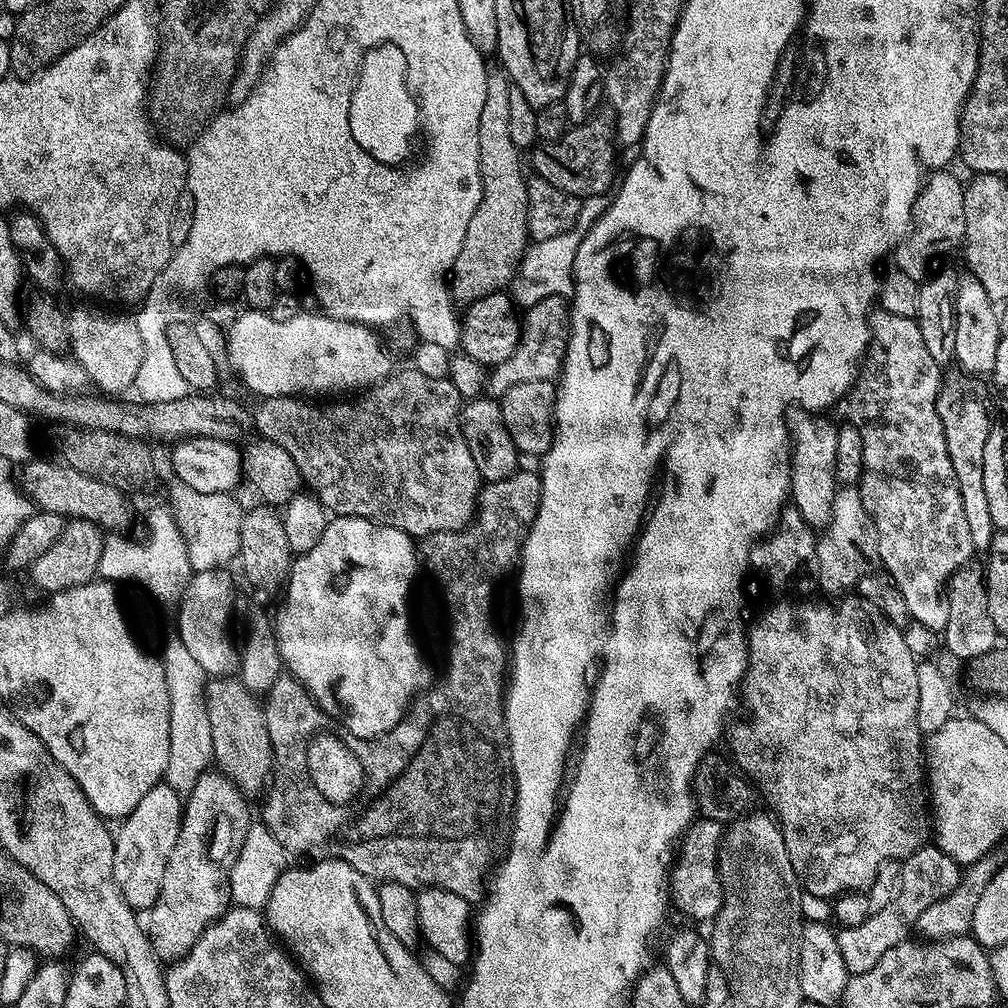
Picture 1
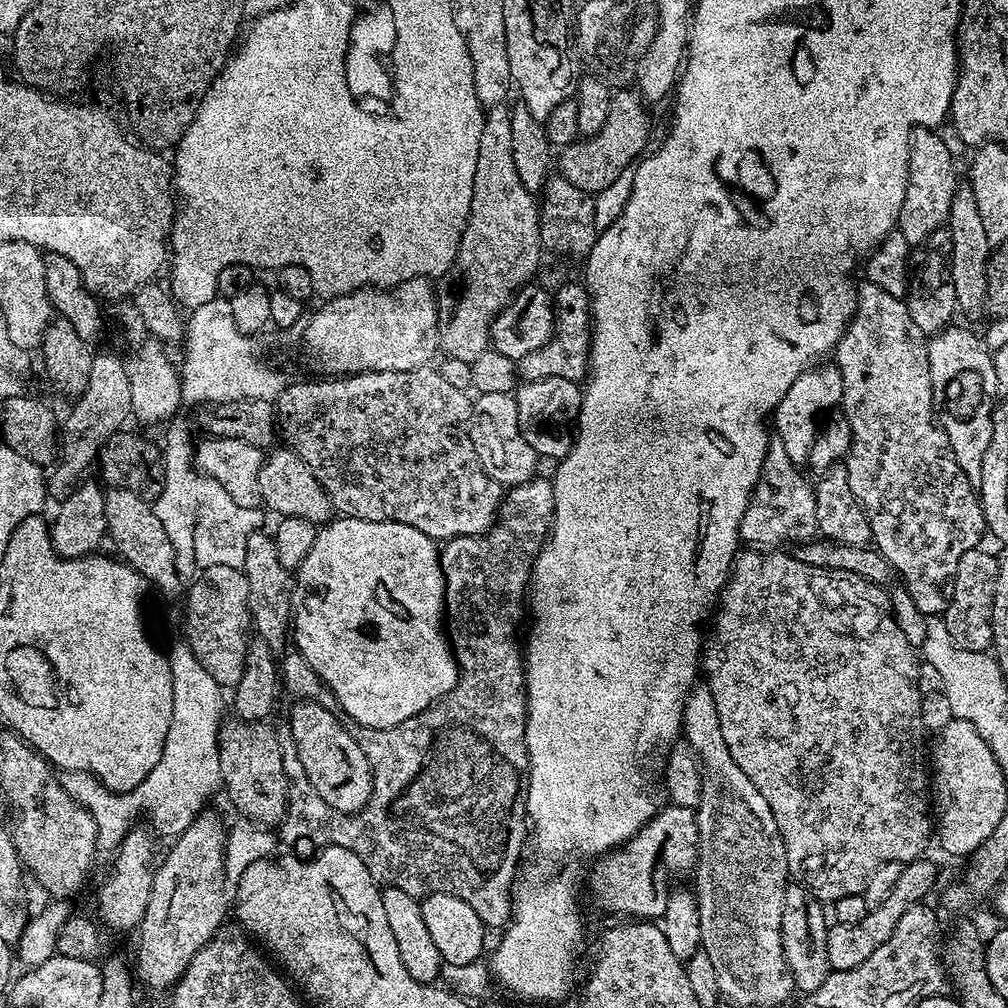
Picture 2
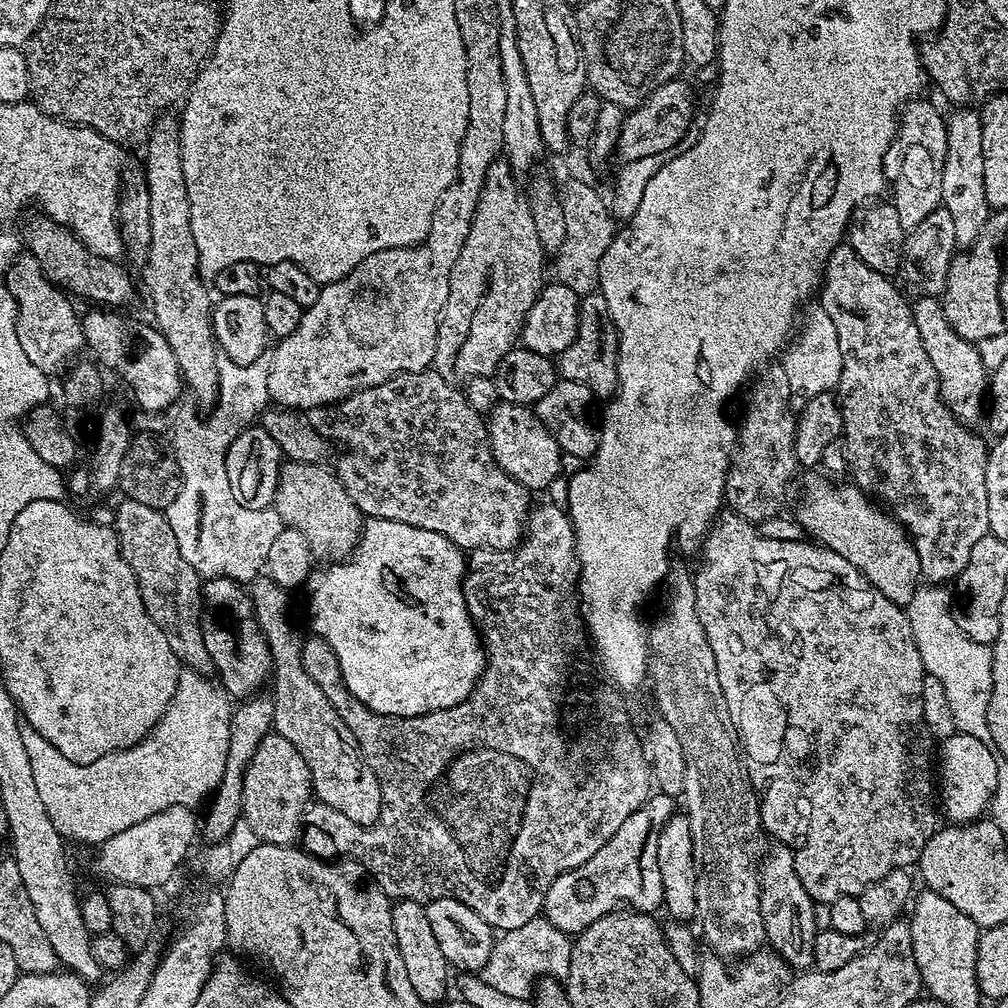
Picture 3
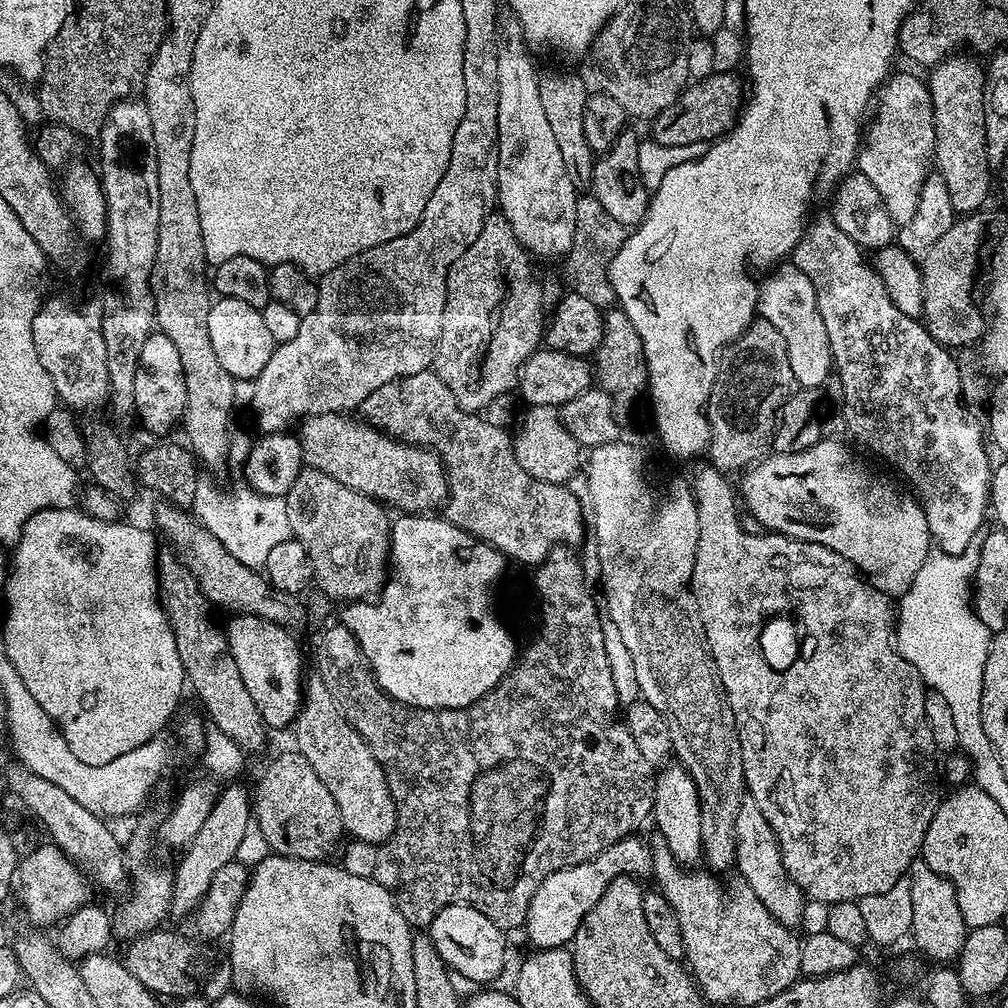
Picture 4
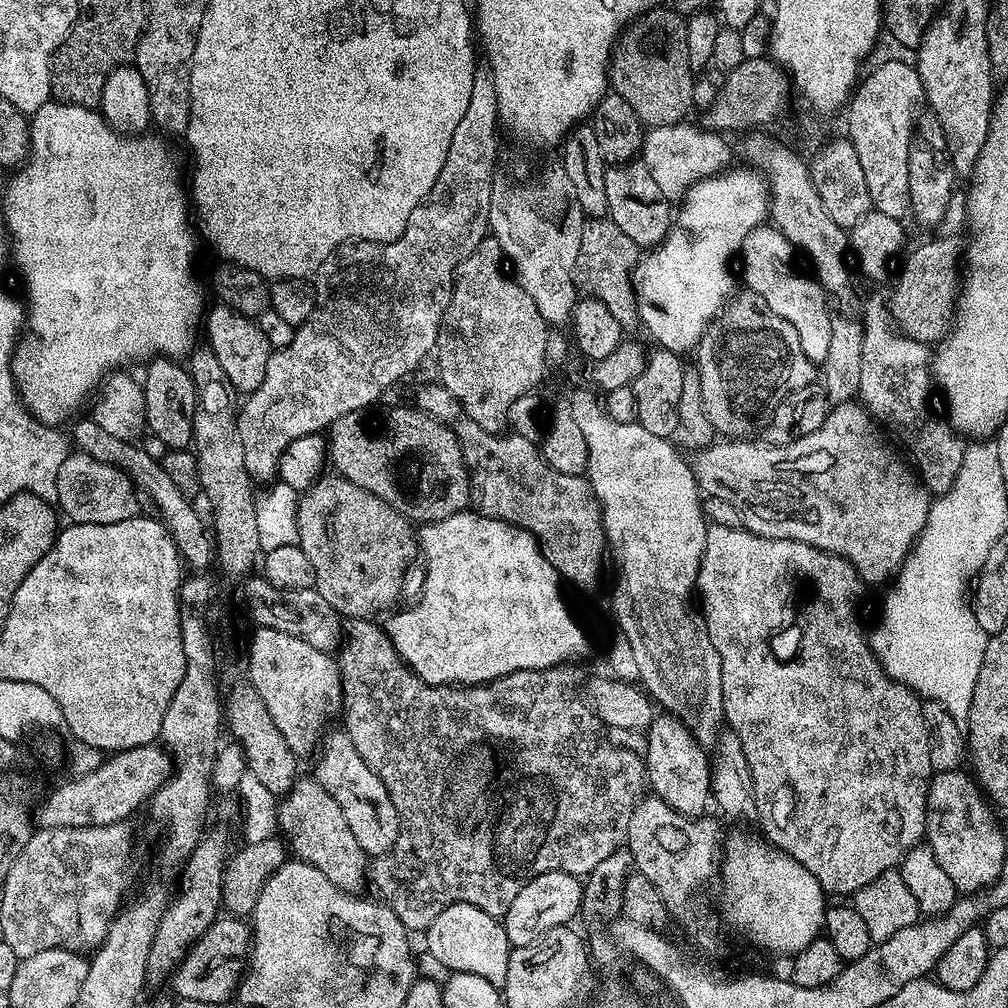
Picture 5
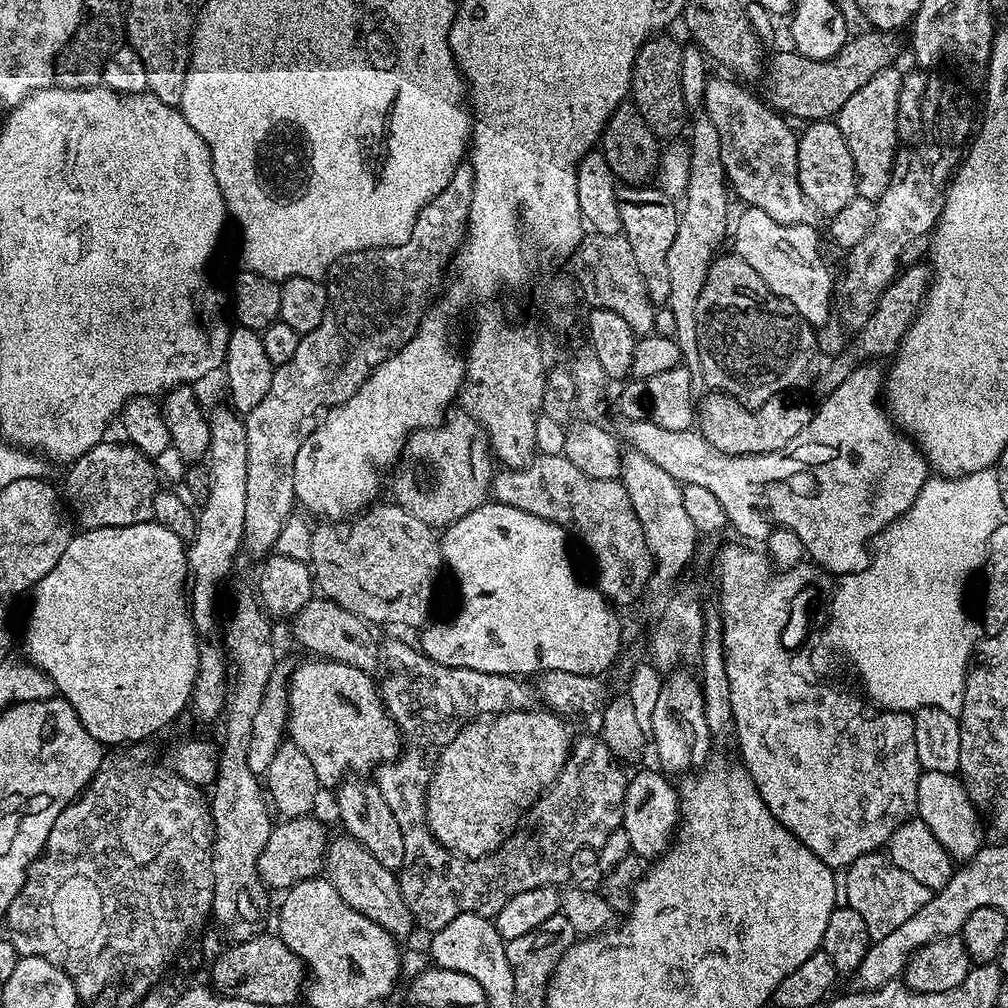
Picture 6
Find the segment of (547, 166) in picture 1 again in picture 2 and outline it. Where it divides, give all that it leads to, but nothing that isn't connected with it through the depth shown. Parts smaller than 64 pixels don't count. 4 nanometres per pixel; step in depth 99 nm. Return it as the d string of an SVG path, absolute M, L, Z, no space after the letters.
M613 91L610 114L606 114L606 123L603 124L602 130L598 130L598 134L569 144L559 153L559 175L574 182L574 186L578 186L578 190L589 194L597 194L605 190L645 151L643 148L648 144L648 131L652 128L652 120L648 117L648 112L644 107L646 104L639 91Z

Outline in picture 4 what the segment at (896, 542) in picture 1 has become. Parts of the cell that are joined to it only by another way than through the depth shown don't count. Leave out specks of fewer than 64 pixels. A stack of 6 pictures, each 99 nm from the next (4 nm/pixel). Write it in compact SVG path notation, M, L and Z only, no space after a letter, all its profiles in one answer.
M830 218L824 220L813 219L811 223L805 227L804 236L796 243L796 249L792 251L790 262L798 270L802 270L802 274L806 274L806 278L810 278L810 282L814 285L814 294L818 298L818 314L822 314L822 322L826 322L826 334L828 335L828 345L832 351L832 359L834 361L835 371L838 373L838 381L843 388L843 403L848 403L850 407L843 409L842 415L847 431L852 432L852 436L864 448L869 448L876 456L881 456L886 463L892 468L897 468L906 479L912 483L911 491L917 500L920 501L922 510L926 514L926 522L928 529L932 535L935 547L941 552L948 552L952 556L959 556L965 549L973 545L976 531L984 522L984 514L988 514L990 510L990 489L992 487L993 465L988 465L988 452L984 449L984 440L986 444L986 428L982 423L981 417L971 413L960 396L960 380L962 377L962 369L956 365L956 360L948 348L940 345L931 334L927 327L917 317L902 314L902 310L898 310L898 306L894 306L894 302L890 302L890 294L886 290L886 286L882 282L882 278L878 278L875 268L866 259L865 253L850 238L846 238L846 234L842 234L842 230L838 230L838 226Z

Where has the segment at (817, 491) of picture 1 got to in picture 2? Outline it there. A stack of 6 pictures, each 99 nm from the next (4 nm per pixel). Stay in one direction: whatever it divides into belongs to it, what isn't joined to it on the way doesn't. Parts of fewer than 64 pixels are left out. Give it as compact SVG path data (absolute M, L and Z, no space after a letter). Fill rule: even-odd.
M824 363L828 364L822 365L821 368L813 366L798 378L794 378L794 384L790 386L790 390L786 390L782 402L770 416L775 439L780 440L782 446L786 446L786 454L790 454L790 458L798 466L808 463L810 446L814 446L814 438L818 431L818 421L825 413L832 410L827 408L832 408L835 404L837 407L844 399L844 383L840 369L835 363ZM816 419L818 419L817 424Z

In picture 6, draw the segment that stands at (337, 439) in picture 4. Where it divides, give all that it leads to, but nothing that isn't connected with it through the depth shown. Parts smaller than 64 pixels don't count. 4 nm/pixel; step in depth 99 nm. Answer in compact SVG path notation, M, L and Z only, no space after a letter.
M459 406L449 407L444 419L434 428L420 428L413 432L404 443L404 450L391 469L392 496L395 503L400 504L414 518L422 518L433 530L443 530L449 524L458 522L458 518L466 518L470 510L478 510L478 506L486 503L490 496L490 485L494 468L488 465L490 445L488 432L466 410Z

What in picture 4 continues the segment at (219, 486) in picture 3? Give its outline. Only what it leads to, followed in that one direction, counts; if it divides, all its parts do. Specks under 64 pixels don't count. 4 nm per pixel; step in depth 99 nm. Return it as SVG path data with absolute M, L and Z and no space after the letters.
M197 483L196 493L190 505L190 512L242 566L263 569L266 557L274 546L293 539L290 518L286 518L286 502L282 496L262 496L251 490L244 490L241 496L223 492L212 484Z

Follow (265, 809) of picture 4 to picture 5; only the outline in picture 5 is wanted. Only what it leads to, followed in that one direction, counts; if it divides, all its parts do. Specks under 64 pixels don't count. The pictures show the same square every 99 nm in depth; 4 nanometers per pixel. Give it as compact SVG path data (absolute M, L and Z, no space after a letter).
M315 778L297 779L290 791L279 801L277 810L279 835L295 859L314 866L344 892L355 893L366 884L366 869L370 864L368 853L358 846L358 838L350 831L338 802Z

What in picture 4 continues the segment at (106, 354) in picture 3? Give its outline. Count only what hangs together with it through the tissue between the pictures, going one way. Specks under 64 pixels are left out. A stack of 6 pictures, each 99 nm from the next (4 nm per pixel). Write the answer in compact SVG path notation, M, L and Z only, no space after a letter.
M159 330L153 331L151 336L146 338L142 346L142 354L138 362L138 370L134 374L134 413L135 419L140 419L144 423L144 428L148 432L153 432L156 438L164 438L172 427L179 425L184 419L186 410L186 374L182 374L182 362L178 359L178 350L170 338Z

